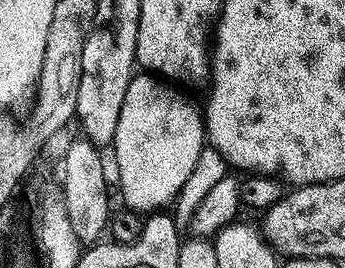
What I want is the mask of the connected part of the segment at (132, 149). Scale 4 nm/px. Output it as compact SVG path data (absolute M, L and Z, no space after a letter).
M140 72L133 75L124 96L112 143L125 207L141 214L165 209L162 207L171 205L176 200L206 147L206 122L203 113L199 113L192 103L172 94L166 87L168 86L151 73Z

